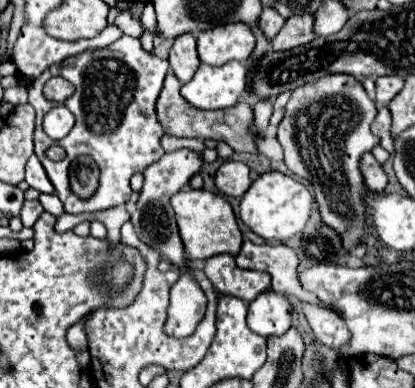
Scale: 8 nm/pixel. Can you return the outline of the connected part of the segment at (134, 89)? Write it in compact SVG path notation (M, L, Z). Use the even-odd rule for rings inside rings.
M122 36L108 48L84 52L80 56L74 56L72 60L64 60L64 64L48 68L36 82L30 84L28 102L36 110L34 154L42 162L66 212L70 214L98 212L98 210L108 210L118 204L124 204L132 194L130 190L132 174L144 172L150 164L158 162L164 156L164 150L160 146L160 138L164 136L164 130L156 120L154 104L156 104L156 96L160 94L160 86L164 82L166 72L168 72L166 58L160 58L154 52L146 52L140 46L138 38ZM54 76L62 76L76 86L76 92L64 102L66 108L76 116L76 124L70 130L70 134L58 142L48 138L46 132L42 130L44 114L50 108L54 108L54 102L44 98L42 88ZM50 144L58 144L66 150L66 158L62 162L52 162L46 158L44 152ZM82 154L94 158L100 168L100 186L96 194L88 200L78 198L70 190L70 178L68 178L70 164L76 160L76 156Z

